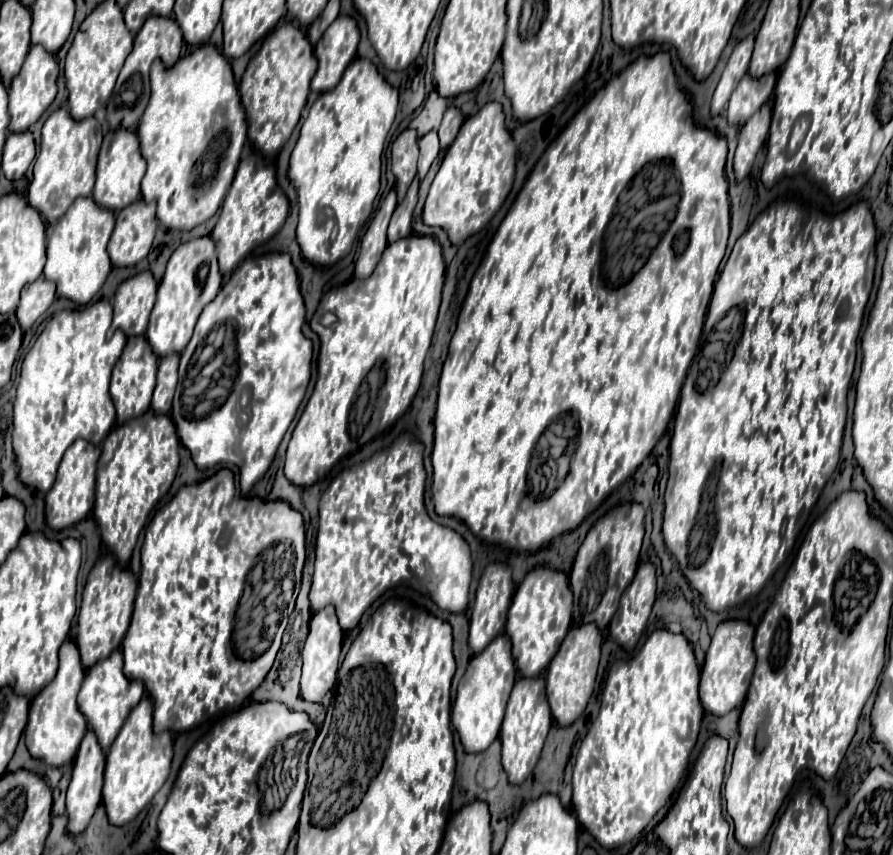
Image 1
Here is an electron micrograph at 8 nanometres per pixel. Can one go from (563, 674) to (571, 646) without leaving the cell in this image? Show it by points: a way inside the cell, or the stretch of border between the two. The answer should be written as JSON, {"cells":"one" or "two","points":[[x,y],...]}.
{"cells":"one","points":[[568,660]]}

